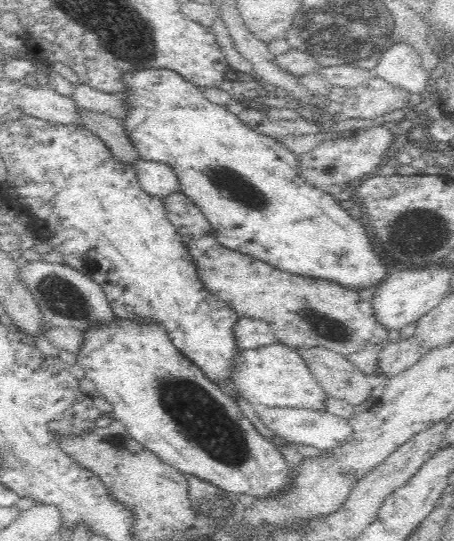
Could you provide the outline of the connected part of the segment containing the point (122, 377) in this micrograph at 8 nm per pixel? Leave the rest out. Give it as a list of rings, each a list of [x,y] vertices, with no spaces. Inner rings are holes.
[[[115,318],[109,324],[85,330],[83,346],[76,356],[76,363],[85,370],[86,377],[95,383],[99,397],[111,404],[109,415],[125,425],[130,438],[143,444],[181,474],[190,474],[210,482],[225,492],[249,494],[255,498],[271,498],[291,484],[289,466],[281,450],[257,432],[237,405],[236,399],[223,393],[194,362],[184,354],[179,354],[160,324]]]

